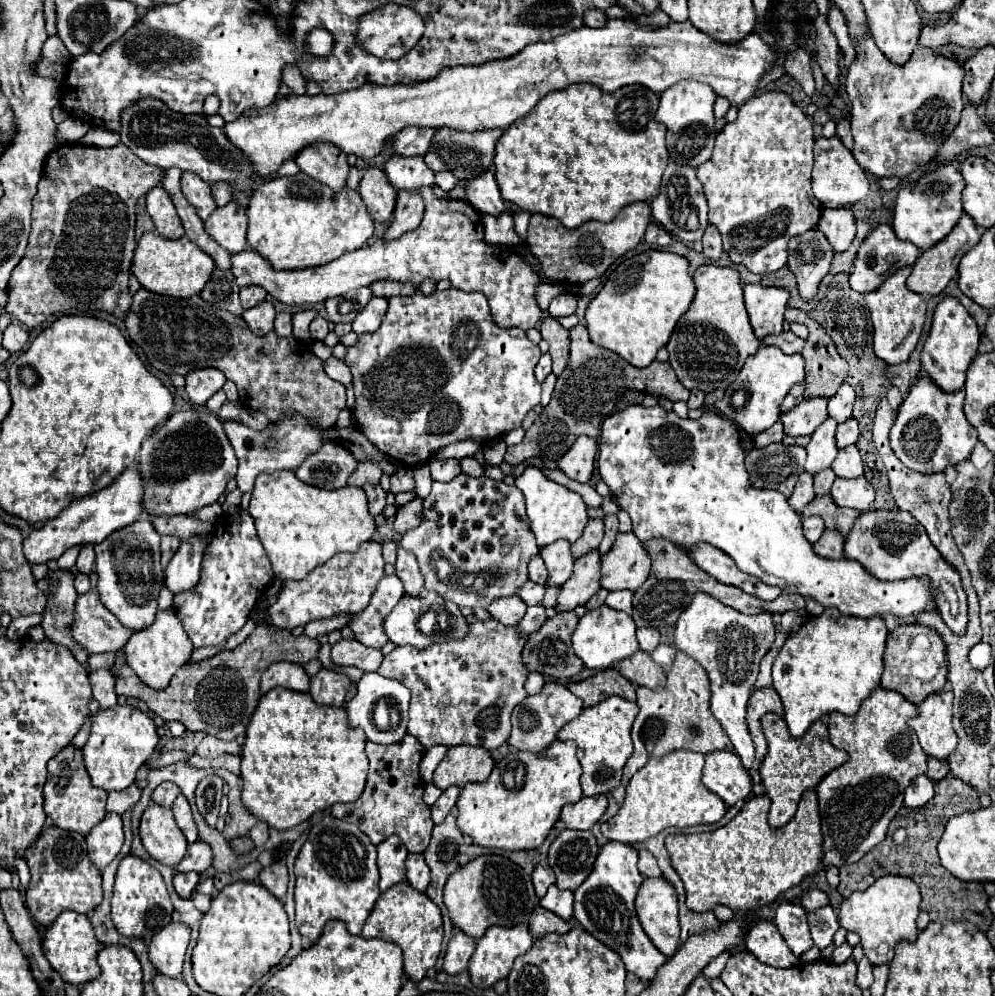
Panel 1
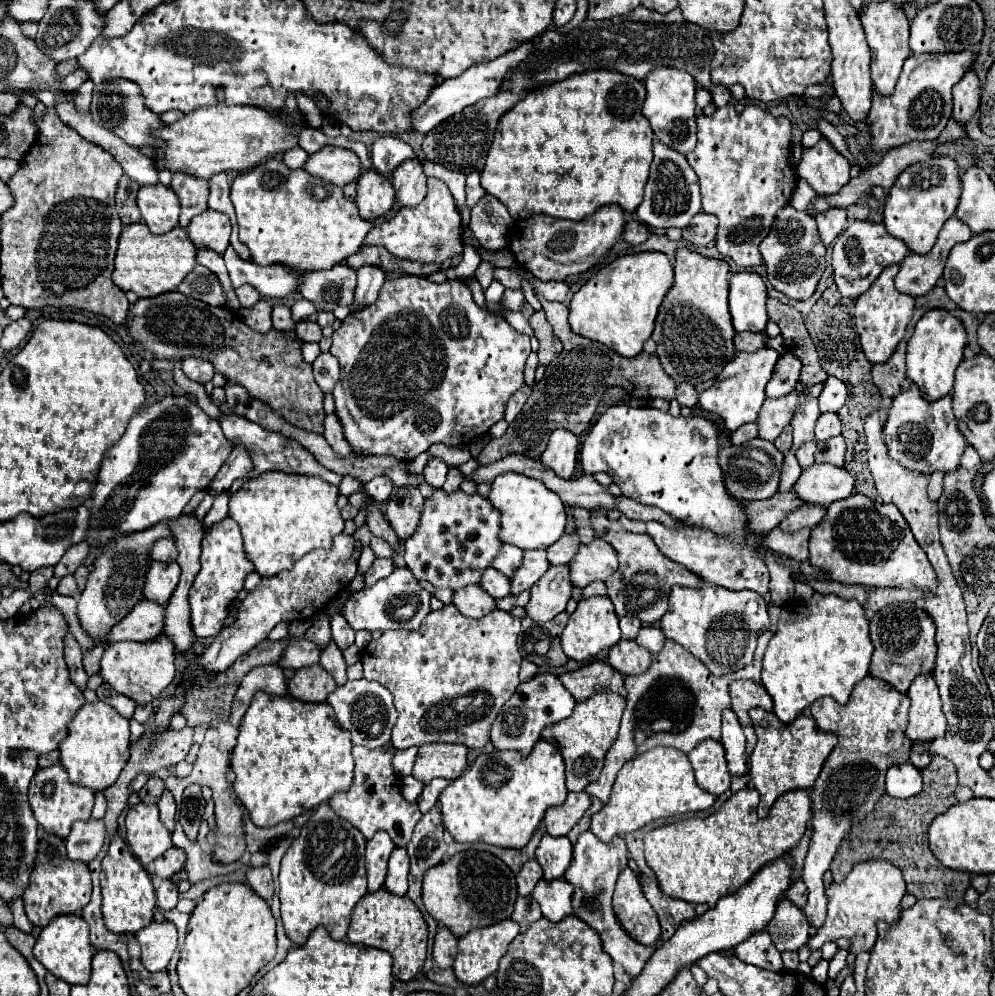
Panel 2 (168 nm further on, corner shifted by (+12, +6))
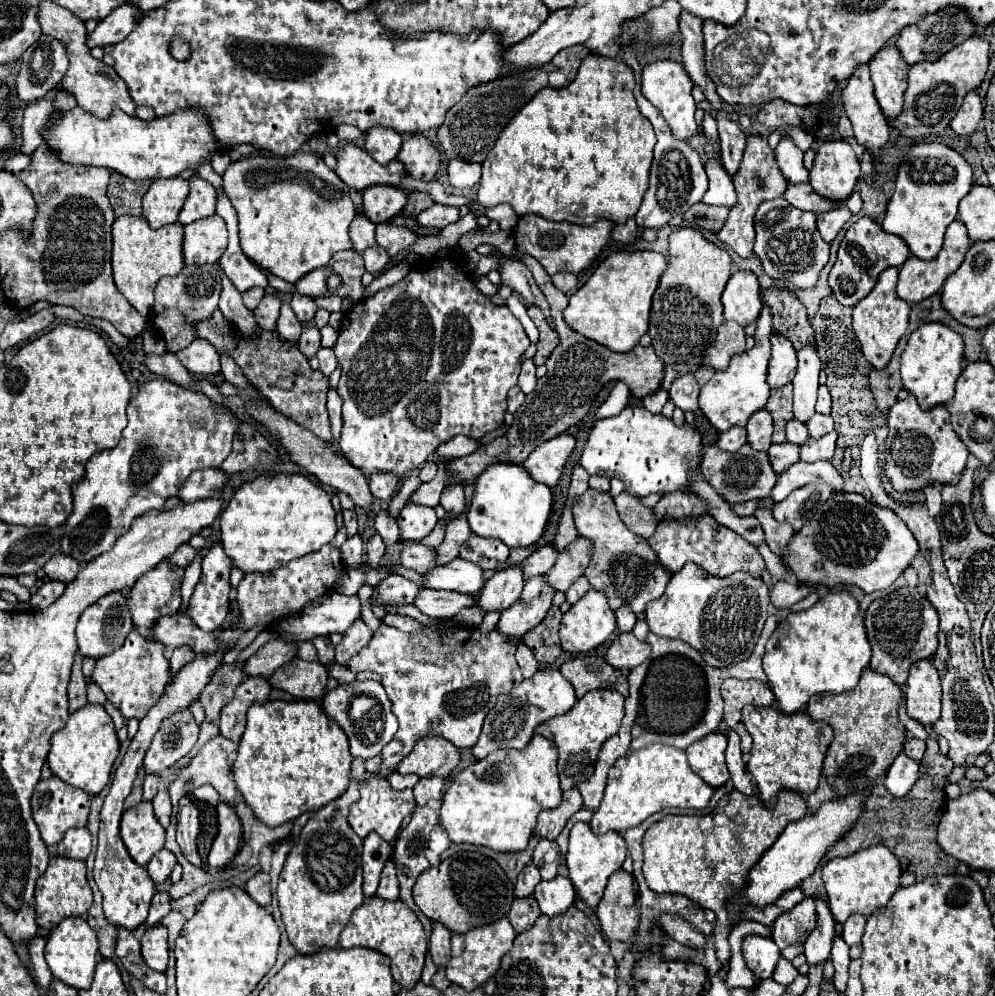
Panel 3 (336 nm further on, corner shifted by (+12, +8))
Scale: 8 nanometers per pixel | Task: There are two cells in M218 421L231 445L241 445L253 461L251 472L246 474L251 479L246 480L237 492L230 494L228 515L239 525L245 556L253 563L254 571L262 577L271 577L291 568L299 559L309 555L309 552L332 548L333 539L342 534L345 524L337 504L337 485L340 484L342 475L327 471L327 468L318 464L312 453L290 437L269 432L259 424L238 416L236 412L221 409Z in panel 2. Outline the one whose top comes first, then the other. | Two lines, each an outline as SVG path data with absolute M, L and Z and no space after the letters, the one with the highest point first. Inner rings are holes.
M221 409L221 414L218 416L221 431L225 438L231 442L231 445L241 445L249 453L250 460L253 461L253 468L247 475L247 478L257 478L264 472L278 471L286 472L287 474L299 474L309 476L321 476L329 484L337 486L342 480L342 475L336 472L327 471L323 465L318 464L316 457L312 453L307 452L307 449L299 445L290 437L285 437L282 434L269 432L263 429L259 424L251 422L251 420L238 416L236 412Z
M278 471L264 472L257 478L246 480L237 492L231 493L228 515L239 525L245 556L253 563L254 571L262 577L271 577L291 568L299 559L309 555L309 552L332 548L333 539L342 534L345 524L337 498L337 486L329 484L321 476Z

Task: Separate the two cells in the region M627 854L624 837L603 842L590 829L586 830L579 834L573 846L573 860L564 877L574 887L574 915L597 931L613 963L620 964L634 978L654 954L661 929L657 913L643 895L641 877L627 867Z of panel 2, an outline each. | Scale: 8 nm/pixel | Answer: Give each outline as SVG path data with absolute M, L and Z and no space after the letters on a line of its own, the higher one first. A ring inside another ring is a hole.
M586 830L579 834L574 846L573 846L573 860L571 865L564 874L565 880L571 883L574 887L574 892L572 894L572 905L574 910L574 915L583 922L586 922L588 926L594 928L597 931L597 935L601 938L601 943L605 952L611 956L613 963L620 964L631 977L637 977L645 968L645 964L649 962L651 956L654 954L655 946L639 944L635 940L626 934L625 929L621 928L619 922L617 922L617 917L613 912L612 907L612 897L615 891L615 885L620 876L620 872L628 868L627 863L628 848L626 846L626 839L624 837L616 836L609 842L603 842L599 837L595 836L593 832Z
M625 868L618 876L612 897L612 907L617 922L619 922L621 928L625 929L626 934L629 934L632 940L645 946L657 946L661 933L659 919L657 913L643 895L641 877L634 874L631 868Z

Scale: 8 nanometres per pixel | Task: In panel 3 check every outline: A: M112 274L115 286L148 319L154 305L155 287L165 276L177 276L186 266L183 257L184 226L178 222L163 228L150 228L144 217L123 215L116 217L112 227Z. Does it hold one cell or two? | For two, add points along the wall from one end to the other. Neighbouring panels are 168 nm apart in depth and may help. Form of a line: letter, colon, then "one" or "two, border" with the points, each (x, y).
A: one

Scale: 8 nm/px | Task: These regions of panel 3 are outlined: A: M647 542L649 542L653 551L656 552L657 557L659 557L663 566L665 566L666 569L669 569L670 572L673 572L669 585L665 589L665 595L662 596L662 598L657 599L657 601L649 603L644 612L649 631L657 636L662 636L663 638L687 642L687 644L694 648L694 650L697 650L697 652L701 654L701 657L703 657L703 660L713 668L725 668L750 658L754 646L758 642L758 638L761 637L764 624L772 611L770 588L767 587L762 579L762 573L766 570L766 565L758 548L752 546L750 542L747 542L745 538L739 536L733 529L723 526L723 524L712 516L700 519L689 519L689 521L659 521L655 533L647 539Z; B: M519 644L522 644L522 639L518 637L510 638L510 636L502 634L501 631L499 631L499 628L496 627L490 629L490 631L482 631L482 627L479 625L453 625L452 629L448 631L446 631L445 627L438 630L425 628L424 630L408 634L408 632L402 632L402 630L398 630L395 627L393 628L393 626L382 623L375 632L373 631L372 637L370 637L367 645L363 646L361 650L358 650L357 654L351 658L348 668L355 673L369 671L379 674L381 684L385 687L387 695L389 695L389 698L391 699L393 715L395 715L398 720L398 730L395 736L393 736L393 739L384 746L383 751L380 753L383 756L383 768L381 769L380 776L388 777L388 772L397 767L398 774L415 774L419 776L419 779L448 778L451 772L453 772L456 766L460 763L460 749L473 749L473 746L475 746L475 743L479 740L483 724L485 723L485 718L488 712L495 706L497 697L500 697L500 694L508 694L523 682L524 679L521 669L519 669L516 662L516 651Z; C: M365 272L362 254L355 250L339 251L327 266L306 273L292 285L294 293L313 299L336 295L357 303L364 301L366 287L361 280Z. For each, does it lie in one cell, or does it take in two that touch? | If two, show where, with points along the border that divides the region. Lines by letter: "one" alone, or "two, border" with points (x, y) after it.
A: two, border (673, 573), (693, 561), (713, 576), (744, 572), (761, 578)
B: two, border (459, 749), (444, 737), (425, 735), (414, 744), (412, 750), (395, 766)
C: one

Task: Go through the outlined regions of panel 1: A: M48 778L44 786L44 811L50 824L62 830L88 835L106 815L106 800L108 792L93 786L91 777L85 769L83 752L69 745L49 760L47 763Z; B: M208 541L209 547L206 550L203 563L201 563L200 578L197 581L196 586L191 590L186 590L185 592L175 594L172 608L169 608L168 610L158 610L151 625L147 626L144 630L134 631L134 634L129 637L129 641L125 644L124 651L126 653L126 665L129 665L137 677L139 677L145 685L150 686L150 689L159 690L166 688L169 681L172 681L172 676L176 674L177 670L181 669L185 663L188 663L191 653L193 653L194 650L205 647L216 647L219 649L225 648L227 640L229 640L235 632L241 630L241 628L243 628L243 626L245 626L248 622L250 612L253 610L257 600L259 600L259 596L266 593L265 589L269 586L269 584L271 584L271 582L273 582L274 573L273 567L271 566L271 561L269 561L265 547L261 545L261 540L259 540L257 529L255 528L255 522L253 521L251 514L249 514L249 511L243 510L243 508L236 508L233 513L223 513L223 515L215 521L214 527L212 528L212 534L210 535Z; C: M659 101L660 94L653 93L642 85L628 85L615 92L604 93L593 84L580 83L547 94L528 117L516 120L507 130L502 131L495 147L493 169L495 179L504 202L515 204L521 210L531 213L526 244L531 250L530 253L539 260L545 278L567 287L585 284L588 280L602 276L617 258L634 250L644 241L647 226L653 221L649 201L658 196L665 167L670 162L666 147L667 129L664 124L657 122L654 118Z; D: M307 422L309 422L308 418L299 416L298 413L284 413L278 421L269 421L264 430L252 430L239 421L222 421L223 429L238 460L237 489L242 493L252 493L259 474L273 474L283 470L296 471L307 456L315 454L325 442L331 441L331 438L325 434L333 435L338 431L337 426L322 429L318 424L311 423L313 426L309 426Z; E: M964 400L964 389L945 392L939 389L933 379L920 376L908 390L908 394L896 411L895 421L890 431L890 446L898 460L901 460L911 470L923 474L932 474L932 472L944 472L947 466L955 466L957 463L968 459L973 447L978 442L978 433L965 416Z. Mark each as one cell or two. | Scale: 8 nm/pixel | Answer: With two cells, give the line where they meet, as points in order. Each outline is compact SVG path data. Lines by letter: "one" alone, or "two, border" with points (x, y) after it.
A: one
B: two, border (172, 608), (183, 629), (194, 649)
C: two, border (648, 202), (632, 201), (608, 221), (589, 219), (570, 228), (551, 215), (531, 213)
D: one
E: one

